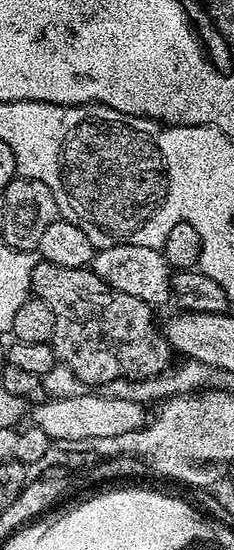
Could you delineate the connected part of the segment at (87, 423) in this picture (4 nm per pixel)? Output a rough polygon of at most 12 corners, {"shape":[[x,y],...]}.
{"shape":[[107,393],[46,399],[31,422],[56,443],[143,430],[143,404]]}

